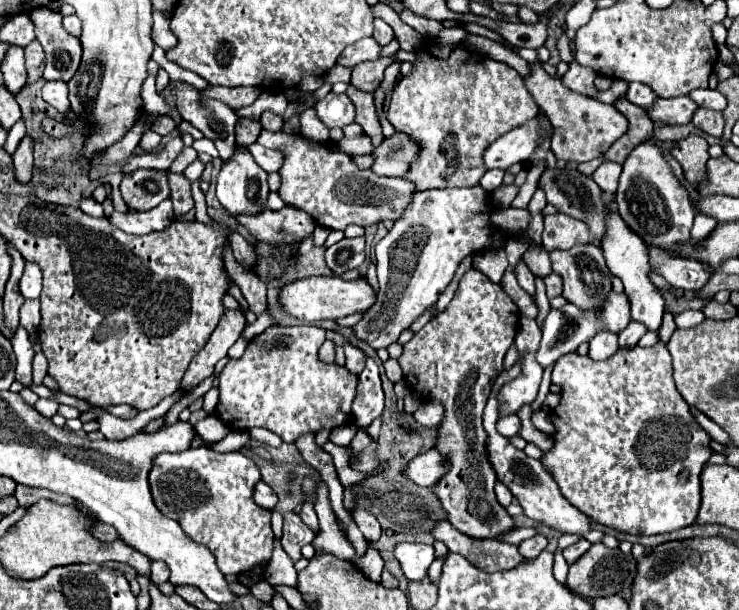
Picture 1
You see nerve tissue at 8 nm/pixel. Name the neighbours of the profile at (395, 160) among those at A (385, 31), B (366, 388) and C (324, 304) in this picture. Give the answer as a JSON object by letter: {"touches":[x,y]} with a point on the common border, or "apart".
{"A":"apart","B":"apart","C":"apart"}

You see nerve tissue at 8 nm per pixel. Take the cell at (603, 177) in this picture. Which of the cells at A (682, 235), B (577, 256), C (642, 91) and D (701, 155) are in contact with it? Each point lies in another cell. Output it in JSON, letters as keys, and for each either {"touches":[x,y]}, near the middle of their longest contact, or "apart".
{"A":{"touches":[618,181]},"B":"apart","C":"apart","D":"apart"}

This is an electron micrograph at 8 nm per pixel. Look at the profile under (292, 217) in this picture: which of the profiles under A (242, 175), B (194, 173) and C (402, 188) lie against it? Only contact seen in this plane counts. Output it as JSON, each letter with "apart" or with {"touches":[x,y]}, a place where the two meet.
{"A":{"touches":[251,215]},"B":"apart","C":{"touches":[303,211]}}

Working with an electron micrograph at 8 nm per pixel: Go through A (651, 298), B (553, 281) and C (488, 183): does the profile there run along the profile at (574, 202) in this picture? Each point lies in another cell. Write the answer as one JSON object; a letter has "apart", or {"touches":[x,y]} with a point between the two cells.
{"A":{"touches":[604,229]},"B":"apart","C":"apart"}

